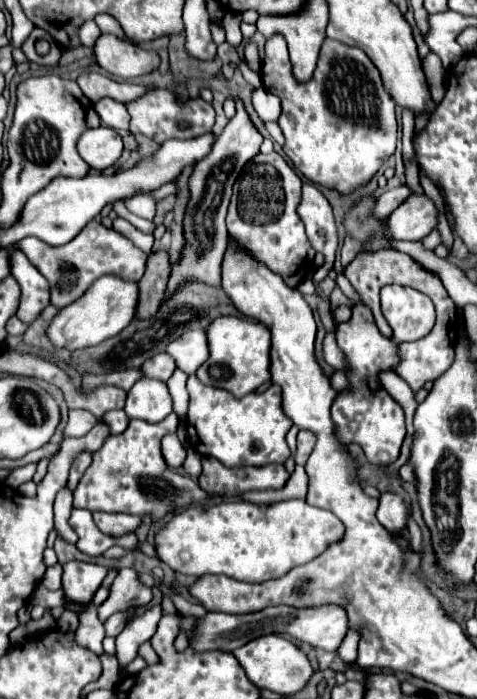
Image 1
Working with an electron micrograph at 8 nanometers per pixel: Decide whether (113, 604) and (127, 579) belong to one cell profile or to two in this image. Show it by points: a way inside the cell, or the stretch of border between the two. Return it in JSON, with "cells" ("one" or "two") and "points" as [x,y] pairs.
{"cells":"one","points":[[118,592]]}

